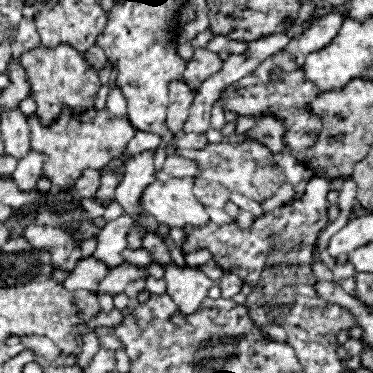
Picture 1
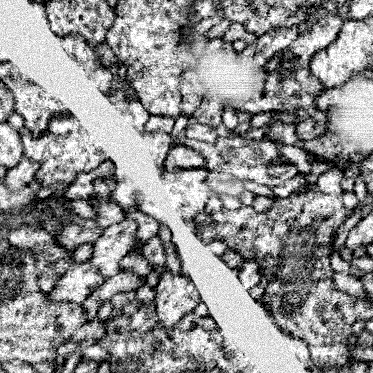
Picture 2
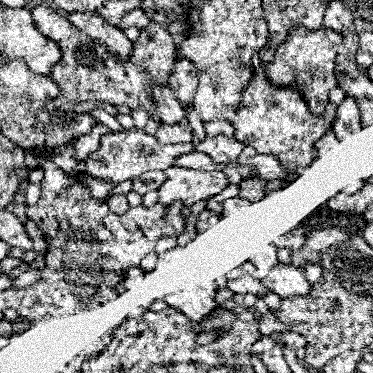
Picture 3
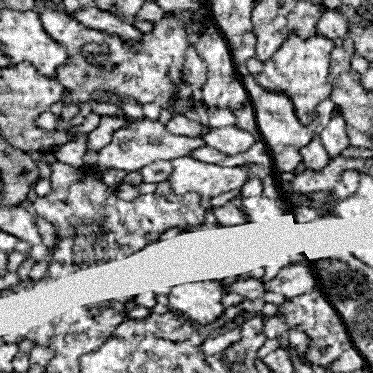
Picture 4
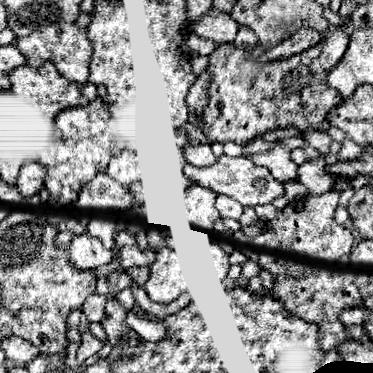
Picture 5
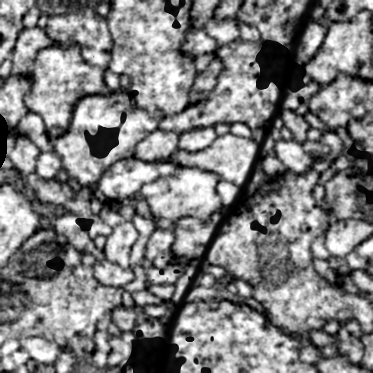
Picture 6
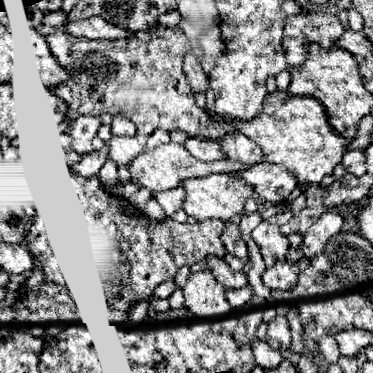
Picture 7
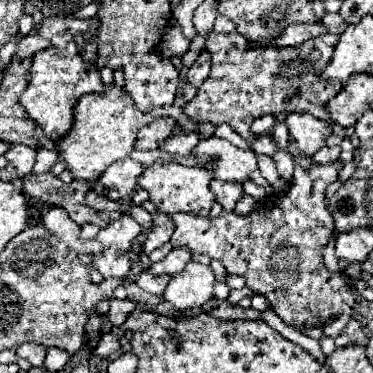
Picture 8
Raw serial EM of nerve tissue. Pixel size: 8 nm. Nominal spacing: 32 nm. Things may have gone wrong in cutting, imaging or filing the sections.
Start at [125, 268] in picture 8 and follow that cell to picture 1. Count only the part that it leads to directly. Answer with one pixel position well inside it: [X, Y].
[89, 273]

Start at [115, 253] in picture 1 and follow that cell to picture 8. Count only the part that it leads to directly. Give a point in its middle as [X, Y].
[122, 233]

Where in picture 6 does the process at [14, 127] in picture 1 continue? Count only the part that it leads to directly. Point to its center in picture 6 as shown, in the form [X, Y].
[26, 153]

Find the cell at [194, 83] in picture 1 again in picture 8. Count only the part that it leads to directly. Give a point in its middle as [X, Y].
[244, 84]

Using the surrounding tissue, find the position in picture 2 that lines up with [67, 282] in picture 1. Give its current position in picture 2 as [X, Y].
[50, 297]

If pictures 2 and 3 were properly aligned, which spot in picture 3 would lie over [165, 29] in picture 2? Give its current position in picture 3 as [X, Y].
[210, 12]

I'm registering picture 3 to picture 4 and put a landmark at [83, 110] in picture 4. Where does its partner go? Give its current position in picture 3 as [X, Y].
[74, 110]

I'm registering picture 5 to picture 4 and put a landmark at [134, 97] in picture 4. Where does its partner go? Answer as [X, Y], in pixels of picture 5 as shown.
[249, 134]

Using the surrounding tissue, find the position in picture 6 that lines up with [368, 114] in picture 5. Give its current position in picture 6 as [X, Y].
[343, 105]

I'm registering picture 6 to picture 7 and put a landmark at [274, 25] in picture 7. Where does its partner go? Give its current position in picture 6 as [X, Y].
[118, 28]

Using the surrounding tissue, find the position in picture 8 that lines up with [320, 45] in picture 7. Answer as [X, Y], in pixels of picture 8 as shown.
[63, 46]

